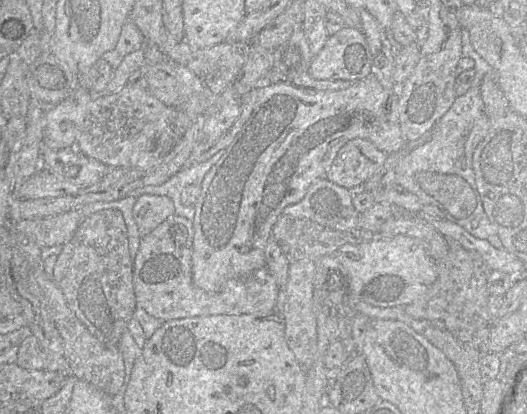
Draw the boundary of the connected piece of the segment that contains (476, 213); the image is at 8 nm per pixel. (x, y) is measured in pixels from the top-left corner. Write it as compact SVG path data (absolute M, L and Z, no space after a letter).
M461 28L461 39L462 56L475 61L475 76L471 87L457 97L450 109L437 121L431 130L430 139L403 157L398 167L397 184L417 195L424 205L438 207L447 220L460 225L472 236L487 240L496 249L505 250L483 209L472 168L473 153L489 130L480 86L485 75L493 75L493 70L474 50L465 28Z

